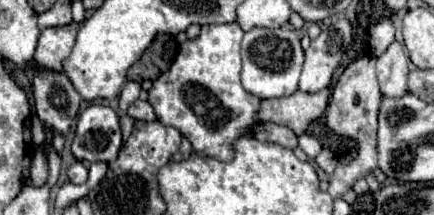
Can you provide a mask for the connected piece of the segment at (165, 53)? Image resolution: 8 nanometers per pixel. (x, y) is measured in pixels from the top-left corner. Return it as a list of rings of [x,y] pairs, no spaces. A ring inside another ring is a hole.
[[[158,35],[154,43],[146,49],[142,59],[128,69],[128,79],[138,83],[144,79],[156,81],[172,65],[172,61],[176,59],[176,51],[178,43],[172,35]]]

